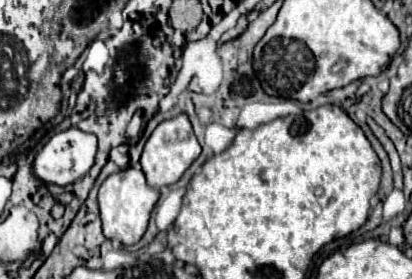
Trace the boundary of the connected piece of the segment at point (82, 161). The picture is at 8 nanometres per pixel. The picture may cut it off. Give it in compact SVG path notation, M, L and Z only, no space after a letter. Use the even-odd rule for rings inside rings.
M73 127L73 129L67 129L67 131L61 131L57 135L53 135L41 147L41 151L35 155L31 171L43 183L65 187L65 185L71 185L77 179L81 179L91 169L91 165L95 161L95 153L97 153L97 139L95 139L95 135L81 133L77 127Z

